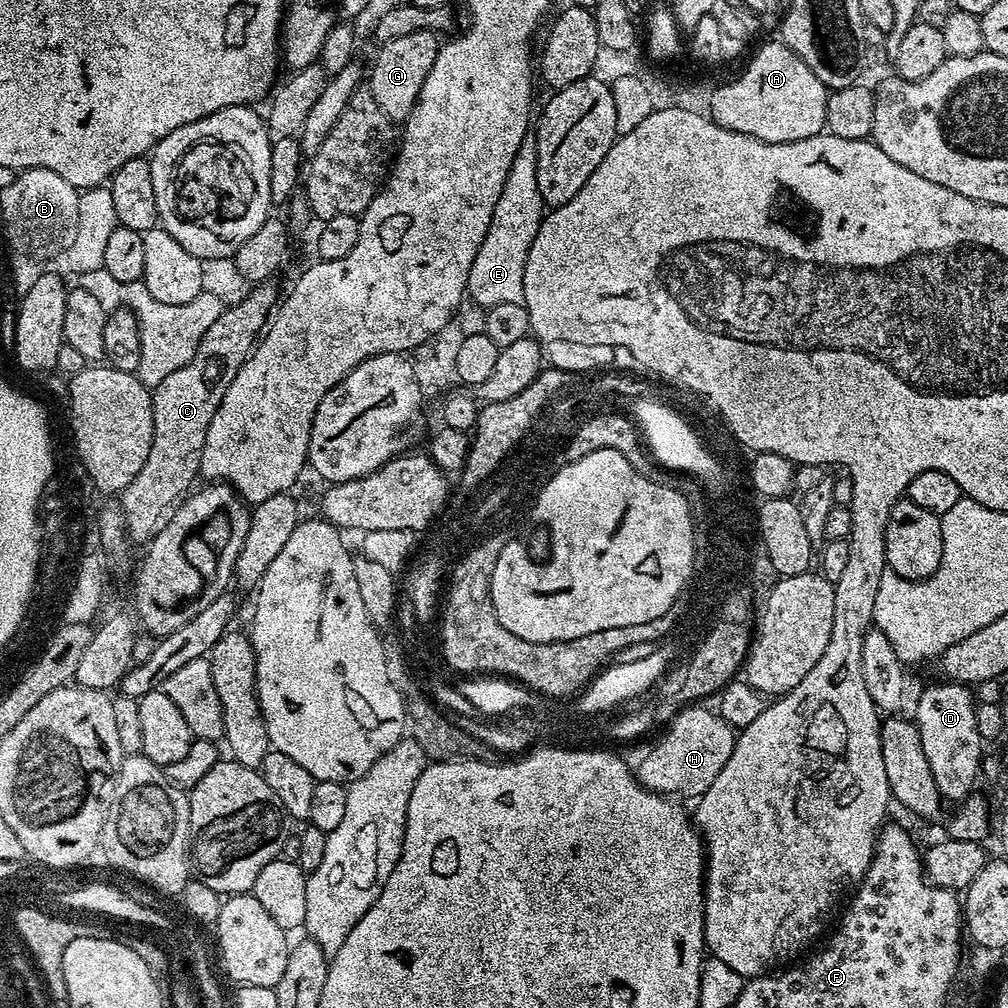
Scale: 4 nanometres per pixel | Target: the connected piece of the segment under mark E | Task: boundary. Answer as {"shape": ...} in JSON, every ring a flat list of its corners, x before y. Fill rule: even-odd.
{"shape":[[529,134,522,146,518,146,518,154,514,154,510,174,506,174,502,194,498,194,498,202,494,206,494,218,490,218,490,230,486,238,482,238,482,246,478,246,474,266,470,266,467,295,474,303,481,304,481,309,499,306,501,302,524,302,526,262,545,215,546,205,542,194,538,194,536,137]]}

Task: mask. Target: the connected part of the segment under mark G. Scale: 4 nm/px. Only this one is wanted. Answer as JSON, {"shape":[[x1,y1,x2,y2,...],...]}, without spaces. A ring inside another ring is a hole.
{"shape":[[431,30,411,32,379,45,380,53,372,64,372,81,367,81,366,87,374,94,374,102,382,106,382,114,386,114,393,122,407,120,414,110,422,82,426,82,426,74,430,74,430,66,434,66,440,45,437,33]]}

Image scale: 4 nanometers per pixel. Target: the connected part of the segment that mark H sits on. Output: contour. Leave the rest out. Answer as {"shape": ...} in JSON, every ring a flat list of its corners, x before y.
{"shape":[[708,706,681,707,667,725,666,731,668,733,641,758,640,768,638,767,638,779,644,787,669,798,675,796,699,798,704,795,706,790,710,790,710,782,714,782,714,778,718,778,722,766,726,766,726,761,730,759,730,754,736,745,737,733,720,717,719,711,712,709,711,712,710,709,704,707]]}

